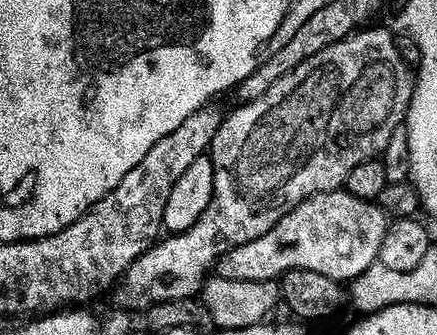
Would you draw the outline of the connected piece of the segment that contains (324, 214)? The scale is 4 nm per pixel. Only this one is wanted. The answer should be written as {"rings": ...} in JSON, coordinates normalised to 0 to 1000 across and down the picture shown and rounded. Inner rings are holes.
{"rings":[[[789,564],[719,582],[664,630],[606,707],[506,764],[487,809],[503,833],[604,851],[618,848],[618,833],[645,836],[664,809],[705,809],[794,851],[860,794],[888,675],[890,645],[865,603],[819,594]]]}

